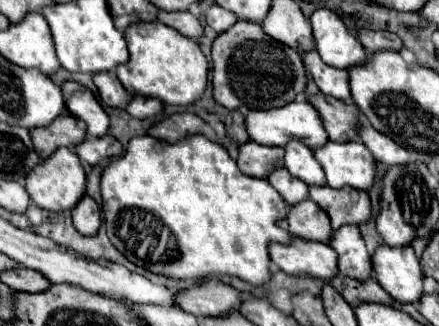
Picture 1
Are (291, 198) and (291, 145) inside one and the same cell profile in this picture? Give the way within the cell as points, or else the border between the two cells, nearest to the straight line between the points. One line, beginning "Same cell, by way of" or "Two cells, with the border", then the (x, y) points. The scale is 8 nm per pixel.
Two cells, with the border (282, 165), (285, 167), (285, 169), (288, 169), (288, 172), (290, 172), (292, 176), (300, 178), (300, 180), (302, 182), (305, 182), (309, 187)

